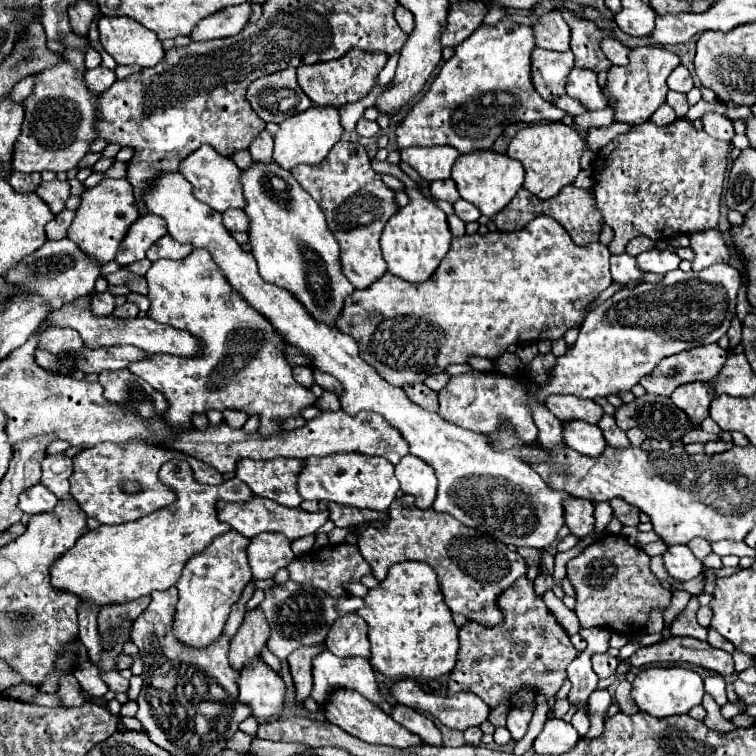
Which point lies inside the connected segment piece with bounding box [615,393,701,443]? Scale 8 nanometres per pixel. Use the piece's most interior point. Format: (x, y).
(660, 419)

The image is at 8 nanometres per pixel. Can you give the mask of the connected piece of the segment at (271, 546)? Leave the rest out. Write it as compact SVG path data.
M261 533L251 539L247 547L253 579L273 579L273 575L287 567L295 557L289 539L281 533Z

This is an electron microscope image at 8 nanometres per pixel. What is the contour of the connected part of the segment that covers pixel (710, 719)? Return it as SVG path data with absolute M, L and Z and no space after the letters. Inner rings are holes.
M705 695L705 697L703 697L703 707L705 707L705 711L707 711L707 717L705 717L703 723L709 723L711 729L719 729L721 733L727 733L727 731L735 729L735 727L731 725L731 721L727 721L727 719L721 715L719 705L711 699L711 695Z

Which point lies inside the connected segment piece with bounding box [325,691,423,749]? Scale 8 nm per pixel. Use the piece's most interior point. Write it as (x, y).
(353, 713)

